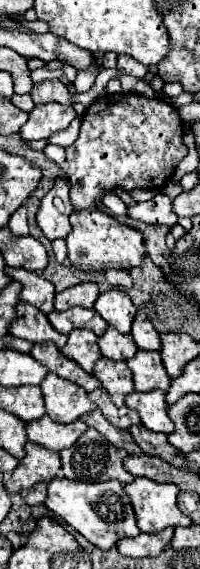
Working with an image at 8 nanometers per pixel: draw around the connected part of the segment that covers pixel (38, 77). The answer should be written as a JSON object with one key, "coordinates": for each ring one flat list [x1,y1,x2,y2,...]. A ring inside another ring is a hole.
{"coordinates":[[45,68,33,70,31,71,30,77,33,83,41,83,45,80,58,79,60,82,62,82,67,87,69,86,69,84,71,84,66,78,61,68,57,70,48,70]]}

